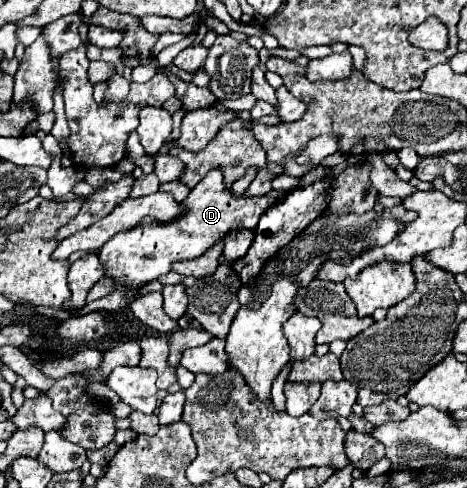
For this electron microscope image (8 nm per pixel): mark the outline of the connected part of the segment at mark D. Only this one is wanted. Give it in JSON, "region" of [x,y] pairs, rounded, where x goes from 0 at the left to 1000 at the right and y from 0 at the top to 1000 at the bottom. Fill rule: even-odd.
{"region":[[[458,344],[428,369],[428,377],[411,385],[403,406],[394,410],[398,434],[390,447],[364,459],[334,459],[334,451],[313,447],[300,463],[248,480],[218,504],[214,537],[227,549],[227,566],[240,566],[248,574],[248,590],[274,586],[283,590],[278,602],[287,602],[304,582],[317,582],[338,566],[364,557],[364,545],[373,537],[433,525],[433,516],[450,512],[488,475],[544,471],[561,434],[570,434],[570,426],[578,426],[604,402],[604,389],[578,389],[565,402],[501,402],[480,377],[475,348]],[[317,520],[330,520],[330,529],[313,529]]]}

